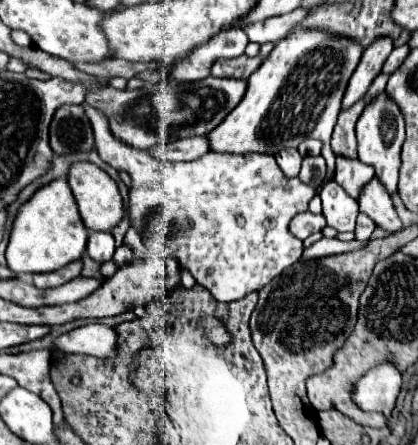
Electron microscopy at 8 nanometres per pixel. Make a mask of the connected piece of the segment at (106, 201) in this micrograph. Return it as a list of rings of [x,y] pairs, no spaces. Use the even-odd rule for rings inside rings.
[[[74,163],[68,173],[68,183],[76,197],[80,217],[90,231],[112,231],[120,223],[120,219],[124,215],[122,197],[118,193],[118,185],[106,171],[102,171],[100,167],[92,165],[92,163]]]

